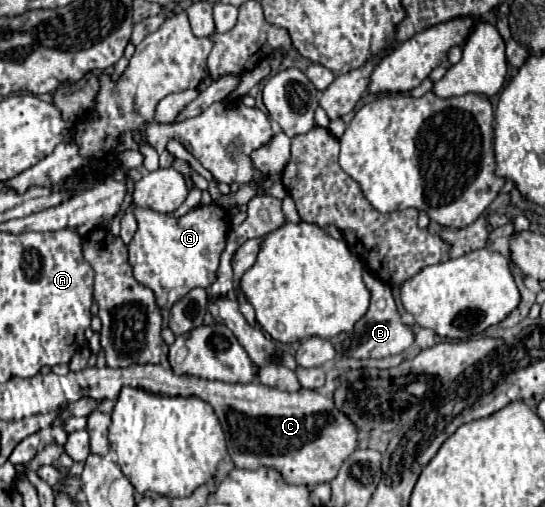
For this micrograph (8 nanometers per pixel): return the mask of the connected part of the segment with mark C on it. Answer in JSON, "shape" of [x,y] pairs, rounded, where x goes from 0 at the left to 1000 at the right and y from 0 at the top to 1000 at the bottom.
{"shape":[[[239,718],[231,726],[154,726],[136,734],[136,793],[147,785],[169,785],[176,793],[187,789],[213,789],[228,761],[261,765],[279,777],[297,781],[363,781],[367,789],[382,793],[415,856],[418,895],[437,923],[473,923],[473,919],[503,919],[532,955],[561,955],[580,959],[591,951],[609,951],[635,903],[650,895],[661,880],[657,840],[613,797],[613,785],[591,781],[580,769],[547,769],[547,773],[521,773],[499,761],[484,761],[477,753],[459,757],[415,757],[396,750],[374,750],[349,738],[323,738],[316,726],[301,726],[294,718]]]}

